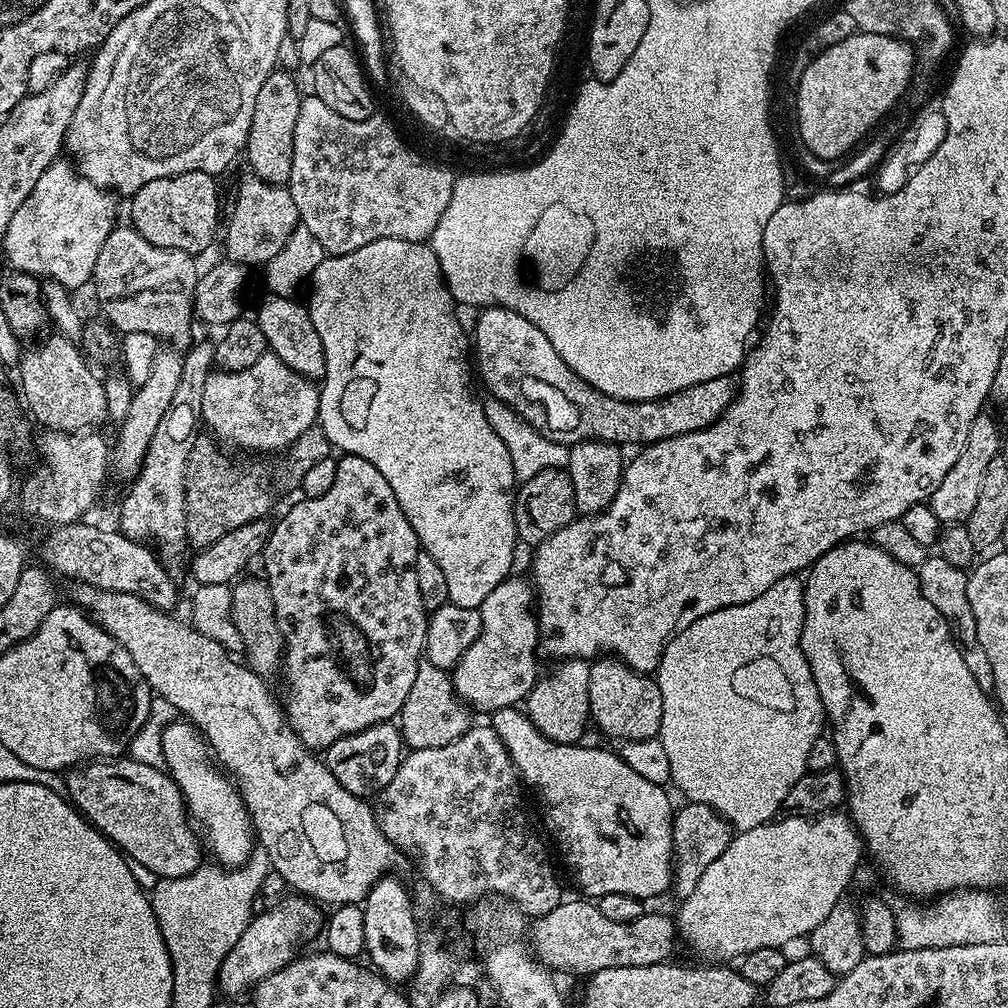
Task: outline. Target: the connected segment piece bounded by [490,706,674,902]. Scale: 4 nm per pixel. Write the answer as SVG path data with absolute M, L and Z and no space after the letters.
M513 706L503 708L491 713L490 726L502 738L510 758L516 764L516 771L520 773L521 781L529 789L536 788L540 795L540 800L544 803L544 824L548 827L550 835L556 839L556 844L560 847L560 852L564 855L566 863L572 867L572 872L576 875L576 884L581 888L583 895L588 898L599 898L606 894L630 894L634 898L645 902L651 901L651 896L660 896L664 891L671 889L674 884L674 857L672 855L672 818L674 815L674 803L670 797L664 793L665 789L659 784L650 782L636 771L630 770L626 762L615 751L607 752L604 748L584 748L580 744L555 744L553 740L548 740L536 729L528 720L527 715L519 707Z

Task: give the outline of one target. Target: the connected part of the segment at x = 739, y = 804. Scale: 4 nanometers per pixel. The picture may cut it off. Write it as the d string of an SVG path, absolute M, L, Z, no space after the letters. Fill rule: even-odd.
M799 575L787 576L774 582L774 586L770 586L770 590L754 598L754 602L719 608L705 616L697 616L687 626L681 627L664 647L660 666L654 673L656 684L662 690L662 722L658 738L666 750L666 758L670 758L674 784L684 791L685 801L710 806L720 813L736 832L745 832L757 828L760 824L767 824L783 809L790 786L794 786L794 782L798 782L798 778L802 778L808 771L810 746L814 746L814 742L826 728L822 698L818 694L818 686L814 686L814 674L800 645L803 629L804 586Z

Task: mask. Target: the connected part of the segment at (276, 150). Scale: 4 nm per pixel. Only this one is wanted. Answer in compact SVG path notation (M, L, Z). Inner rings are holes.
M273 70L270 78L262 82L258 98L254 102L254 118L250 126L246 157L251 175L262 178L271 184L287 185L290 178L290 166L294 158L294 126L298 123L298 110L302 91L296 85L295 75L291 71Z

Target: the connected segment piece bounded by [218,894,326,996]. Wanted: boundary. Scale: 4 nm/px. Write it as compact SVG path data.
M288 894L277 899L271 906L273 908L268 908L265 912L257 911L253 915L246 930L243 930L242 936L235 942L234 948L226 954L219 974L218 988L221 993L240 996L247 988L248 991L255 989L257 984L268 979L272 973L297 959L301 951L299 948L307 940L319 937L325 927L325 917L320 917L321 909L304 895Z

